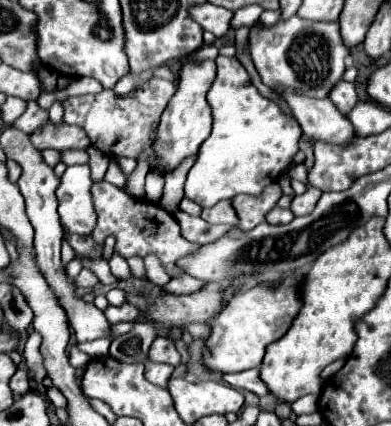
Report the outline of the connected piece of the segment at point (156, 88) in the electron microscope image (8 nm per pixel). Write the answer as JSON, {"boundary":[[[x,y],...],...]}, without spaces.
{"boundary":[[[153,77],[139,89],[127,95],[115,95],[113,89],[103,89],[97,95],[79,95],[79,97],[69,97],[61,105],[65,109],[65,121],[71,125],[81,127],[89,139],[91,145],[105,153],[105,155],[115,155],[115,157],[133,157],[137,159],[141,151],[149,153],[149,165],[155,167],[157,159],[151,151],[151,145],[155,137],[149,137],[149,129],[155,121],[161,117],[161,109],[169,103],[169,99],[175,93],[175,85],[167,79]]]}

